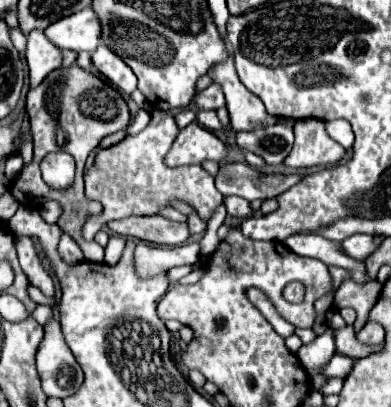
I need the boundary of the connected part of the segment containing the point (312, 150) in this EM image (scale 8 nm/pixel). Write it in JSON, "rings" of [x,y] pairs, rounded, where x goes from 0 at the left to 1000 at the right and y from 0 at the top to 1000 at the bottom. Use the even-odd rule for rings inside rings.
{"rings":[[[760,295],[749,319],[752,364],[726,393],[726,403],[742,413],[857,408],[885,378],[885,369],[834,329],[829,300],[818,295]]]}

